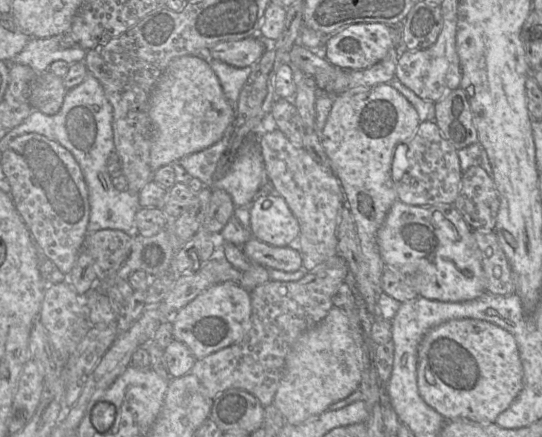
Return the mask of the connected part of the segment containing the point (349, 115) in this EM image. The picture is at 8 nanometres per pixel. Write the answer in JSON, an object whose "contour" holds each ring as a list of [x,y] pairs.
{"contour":[[[380,83],[371,87],[358,87],[335,96],[325,126],[321,131],[321,143],[327,154],[331,169],[342,186],[346,204],[356,224],[361,253],[368,265],[370,281],[376,285],[377,303],[381,293],[381,277],[386,268],[377,244],[377,233],[384,223],[386,215],[398,199],[391,168],[396,147],[408,143],[420,124],[419,116],[413,105],[389,83]]]}

